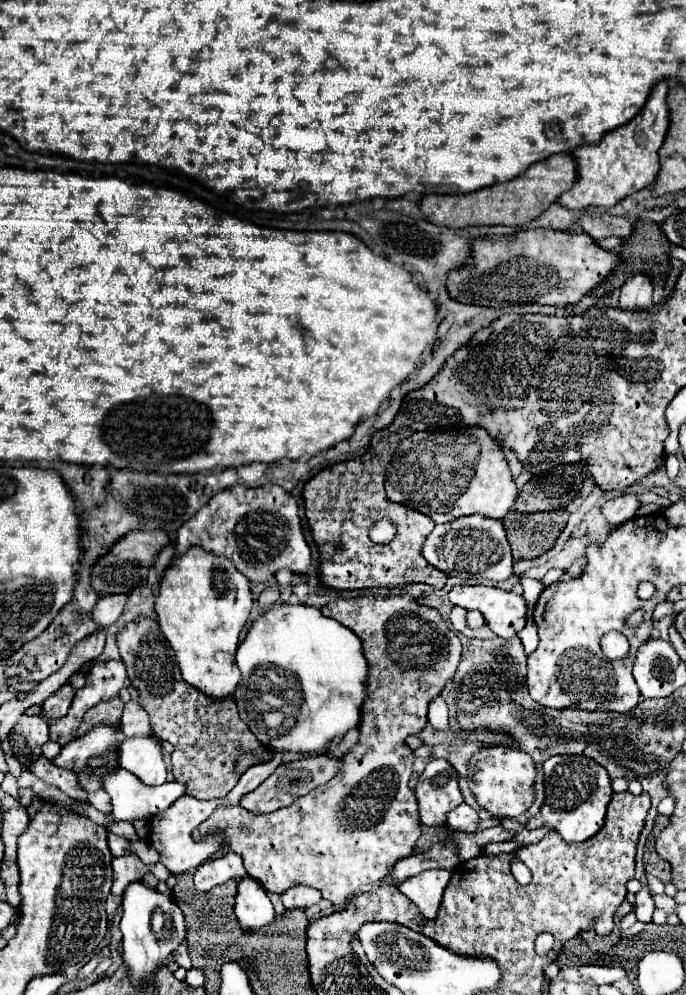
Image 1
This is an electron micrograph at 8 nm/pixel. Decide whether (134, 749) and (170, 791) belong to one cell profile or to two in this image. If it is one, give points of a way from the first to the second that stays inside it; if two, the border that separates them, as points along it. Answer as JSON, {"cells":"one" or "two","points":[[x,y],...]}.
{"cells":"two","points":[[118,767],[132,772],[139,780],[142,780],[149,786],[160,786],[168,782]]}

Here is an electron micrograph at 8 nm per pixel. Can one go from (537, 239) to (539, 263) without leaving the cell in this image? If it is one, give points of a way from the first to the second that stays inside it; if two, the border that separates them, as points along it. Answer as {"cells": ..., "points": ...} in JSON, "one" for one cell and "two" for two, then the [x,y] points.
{"cells":"one","points":[[539,260]]}

